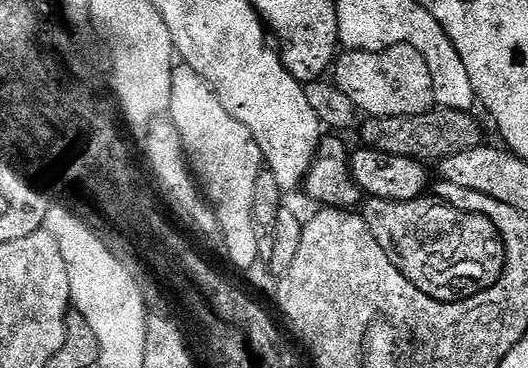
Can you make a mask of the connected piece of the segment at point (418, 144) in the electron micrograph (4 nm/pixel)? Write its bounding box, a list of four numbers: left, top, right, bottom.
[360,107,483,163]

